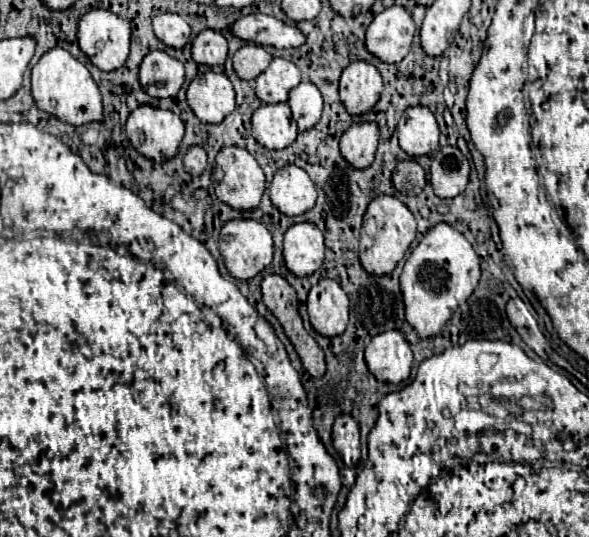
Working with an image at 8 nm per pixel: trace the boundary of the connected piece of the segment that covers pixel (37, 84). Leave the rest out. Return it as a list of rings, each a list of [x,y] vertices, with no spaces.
[[[52,48],[44,52],[38,64],[32,68],[32,96],[40,110],[66,124],[82,126],[102,120],[102,96],[98,86],[94,84],[88,68],[64,48]]]

